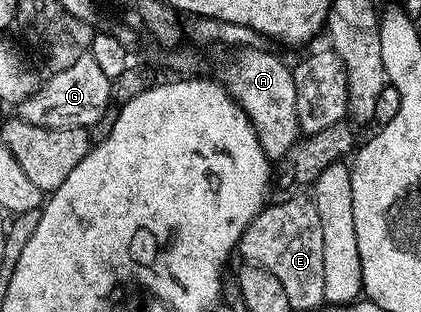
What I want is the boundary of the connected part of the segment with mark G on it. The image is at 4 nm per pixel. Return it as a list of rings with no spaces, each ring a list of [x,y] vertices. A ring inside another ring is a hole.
[[[86,54],[83,58],[78,58],[76,62],[71,62],[71,66],[67,66],[67,70],[53,72],[50,77],[49,81],[45,80],[36,92],[31,93],[26,100],[19,104],[20,119],[27,121],[28,124],[44,128],[88,129],[110,111],[113,99],[113,81],[107,78],[107,74],[103,74],[103,69],[95,63],[93,56]]]

